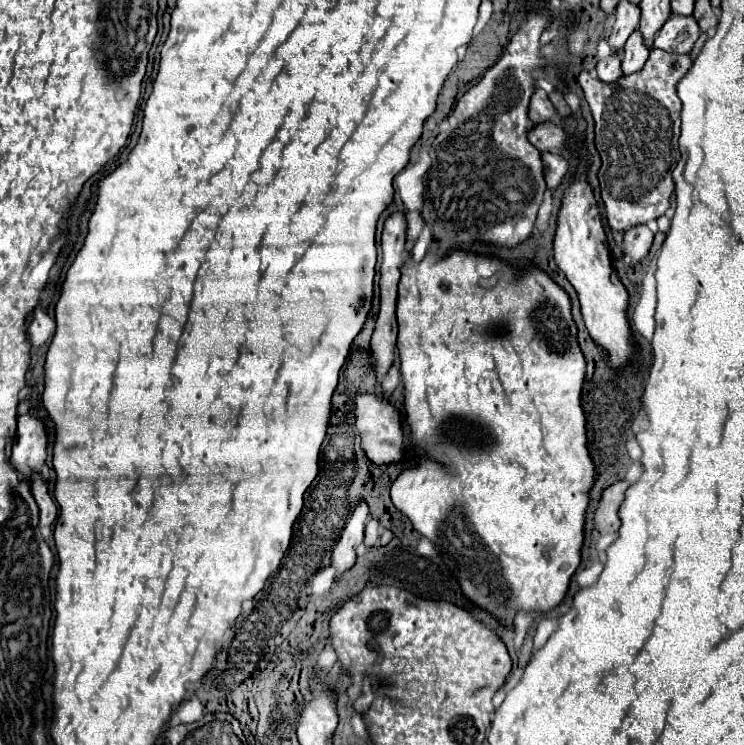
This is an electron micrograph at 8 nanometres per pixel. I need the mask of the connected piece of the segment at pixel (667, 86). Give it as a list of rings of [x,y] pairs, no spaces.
[[[652,49],[642,71],[626,75],[620,83],[600,83],[588,71],[582,71],[578,83],[584,89],[592,117],[596,121],[596,149],[602,165],[598,171],[604,217],[614,231],[628,231],[650,219],[662,217],[670,207],[674,191],[672,169],[680,161],[680,109],[676,85],[692,67],[688,55],[668,55]]]

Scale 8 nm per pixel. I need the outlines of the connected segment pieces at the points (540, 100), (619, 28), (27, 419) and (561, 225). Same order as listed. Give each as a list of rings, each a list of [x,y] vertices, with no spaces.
[[[538,87],[532,95],[532,103],[530,103],[530,119],[534,123],[546,123],[546,121],[558,121],[558,113],[554,109],[554,105],[550,103],[548,95]]]
[[[618,3],[616,7],[616,21],[612,27],[612,33],[608,37],[612,53],[622,53],[626,39],[632,35],[632,31],[638,27],[640,21],[640,9],[632,7],[632,3]]]
[[[32,413],[18,415],[16,437],[12,445],[12,463],[26,475],[38,471],[46,461],[48,431],[46,423]]]
[[[580,167],[576,181],[568,187],[564,195],[562,209],[558,213],[558,229],[554,237],[554,261],[578,293],[584,323],[592,339],[596,339],[596,343],[600,343],[600,347],[608,351],[608,361],[614,367],[624,367],[632,357],[632,353],[636,351],[630,335],[632,331],[626,319],[628,293],[626,293],[626,287],[618,281],[616,271],[612,269],[612,259],[606,247],[602,217],[590,185],[582,181],[584,175],[586,175],[586,169]]]

